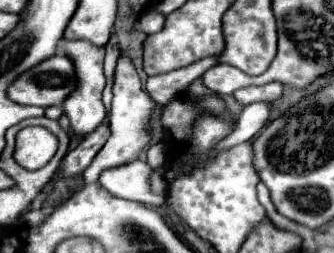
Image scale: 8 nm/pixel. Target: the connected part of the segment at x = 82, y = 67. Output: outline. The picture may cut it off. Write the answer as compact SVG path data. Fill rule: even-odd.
M60 40L58 48L60 48L60 52L64 52L72 58L72 62L76 66L76 76L78 76L78 88L70 94L70 98L62 104L62 108L64 108L64 114L70 120L70 126L72 126L74 134L86 136L88 132L94 132L106 116L104 104L102 104L102 90L106 86L106 76L104 76L102 64L104 64L104 54L106 52L104 52L104 48L92 46L92 42L86 42L86 40L74 40L74 42Z

